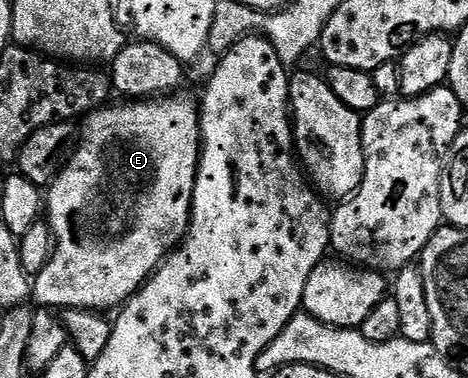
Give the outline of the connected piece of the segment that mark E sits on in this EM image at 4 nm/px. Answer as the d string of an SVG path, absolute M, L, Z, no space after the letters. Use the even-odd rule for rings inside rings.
M182 92L173 96L159 96L145 100L126 100L123 106L107 104L101 110L94 110L85 115L80 126L80 141L76 149L69 155L68 161L58 171L53 182L50 183L44 194L44 210L48 215L50 232L54 235L54 250L50 254L48 264L39 274L32 278L32 298L42 308L58 308L68 310L96 310L110 312L115 308L121 308L129 302L130 297L137 292L150 279L151 274L162 265L167 254L175 249L190 230L190 209L192 208L192 196L194 185L198 175L198 158L202 154L202 124L200 121L200 106L197 101L185 98Z

